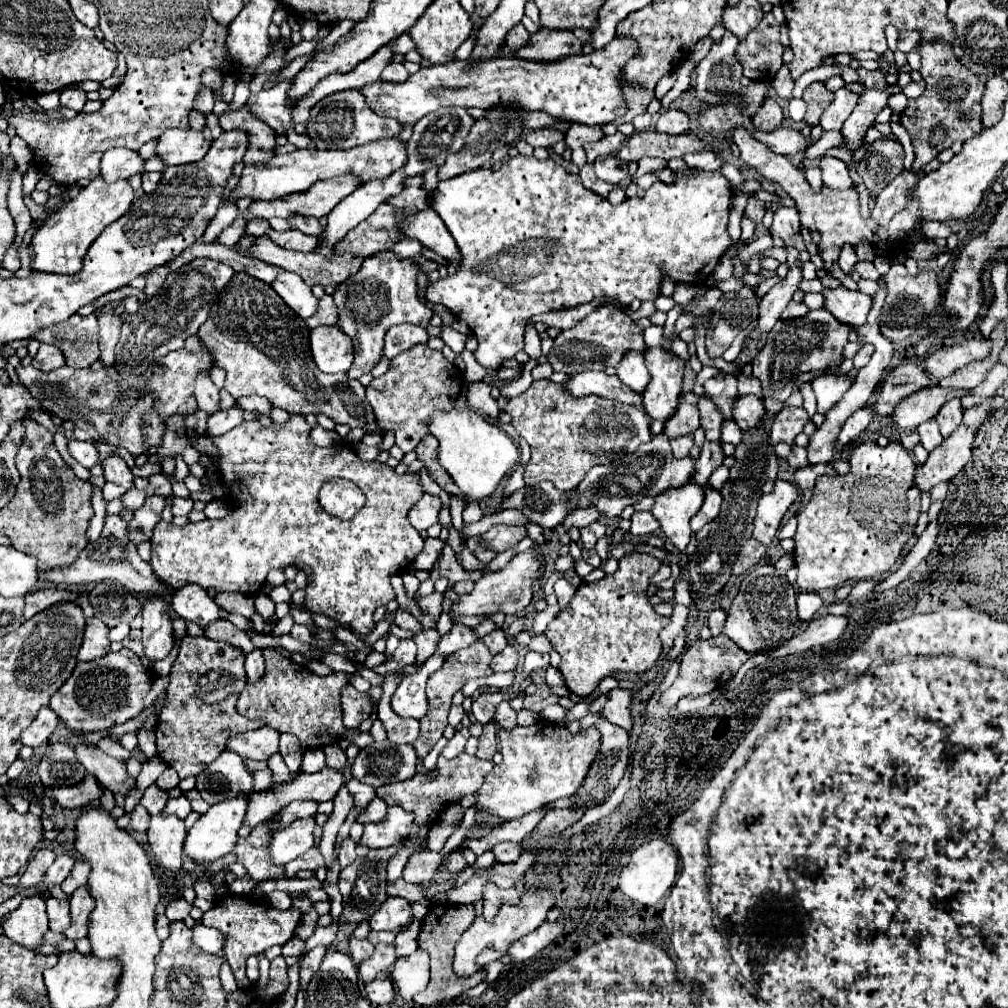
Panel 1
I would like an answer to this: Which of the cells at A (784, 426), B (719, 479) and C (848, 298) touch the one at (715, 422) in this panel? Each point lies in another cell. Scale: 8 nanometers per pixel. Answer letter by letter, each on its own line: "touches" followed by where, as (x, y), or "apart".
A: apart
B: apart
C: apart

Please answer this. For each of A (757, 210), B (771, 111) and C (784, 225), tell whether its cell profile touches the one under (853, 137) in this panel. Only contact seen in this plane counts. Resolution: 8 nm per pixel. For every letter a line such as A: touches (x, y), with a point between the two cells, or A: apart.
A: apart
B: apart
C: apart

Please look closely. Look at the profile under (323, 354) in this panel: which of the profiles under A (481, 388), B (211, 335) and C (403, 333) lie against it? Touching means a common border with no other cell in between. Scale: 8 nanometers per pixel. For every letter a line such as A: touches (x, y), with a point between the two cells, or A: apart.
A: apart
B: touches (315, 362)
C: apart

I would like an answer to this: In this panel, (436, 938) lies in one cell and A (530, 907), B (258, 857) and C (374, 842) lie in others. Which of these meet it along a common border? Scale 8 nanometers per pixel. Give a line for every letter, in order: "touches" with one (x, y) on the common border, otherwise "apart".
A: touches (454, 954)
B: apart
C: apart

